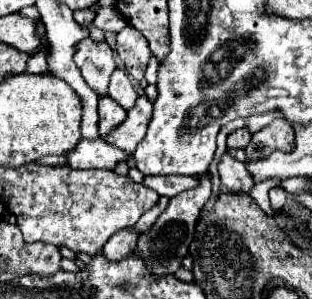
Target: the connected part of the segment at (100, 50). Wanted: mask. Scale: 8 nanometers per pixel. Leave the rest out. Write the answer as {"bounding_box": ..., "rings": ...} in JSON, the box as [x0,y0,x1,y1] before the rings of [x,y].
{"bounding_box":[73,37,117,95],"rings":[[[87,37],[85,41],[81,41],[81,45],[77,45],[77,53],[73,55],[73,59],[89,87],[99,95],[105,95],[109,77],[117,69],[111,47],[105,41],[95,43],[91,37]]]}

